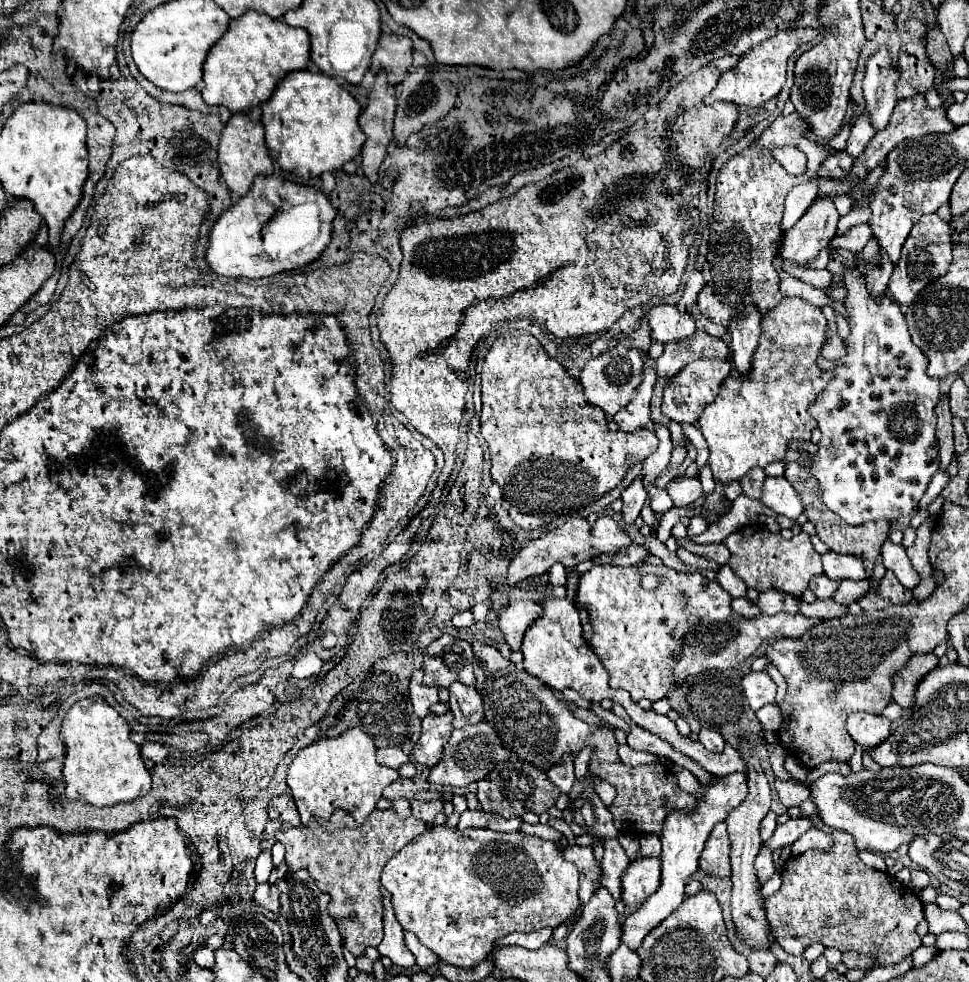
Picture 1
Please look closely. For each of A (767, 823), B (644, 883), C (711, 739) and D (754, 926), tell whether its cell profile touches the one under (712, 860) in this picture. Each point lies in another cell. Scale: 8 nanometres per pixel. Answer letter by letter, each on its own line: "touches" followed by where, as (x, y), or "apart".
A: apart
B: apart
C: apart
D: touches (730, 848)

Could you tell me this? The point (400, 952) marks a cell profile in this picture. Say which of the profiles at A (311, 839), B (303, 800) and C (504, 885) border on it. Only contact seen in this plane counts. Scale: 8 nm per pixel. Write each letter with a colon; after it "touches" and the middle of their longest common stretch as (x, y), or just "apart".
A: touches (382, 917)
B: apart
C: touches (393, 909)

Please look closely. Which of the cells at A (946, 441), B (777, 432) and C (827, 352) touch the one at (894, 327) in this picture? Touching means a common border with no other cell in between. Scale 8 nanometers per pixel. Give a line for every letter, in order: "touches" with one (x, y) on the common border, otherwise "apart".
A: touches (935, 434)
B: touches (816, 398)
C: touches (845, 349)

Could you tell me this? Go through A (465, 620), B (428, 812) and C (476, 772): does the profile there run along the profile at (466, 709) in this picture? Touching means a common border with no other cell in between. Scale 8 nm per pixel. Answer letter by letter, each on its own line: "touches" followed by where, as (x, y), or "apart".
A: apart
B: apart
C: touches (468, 724)

